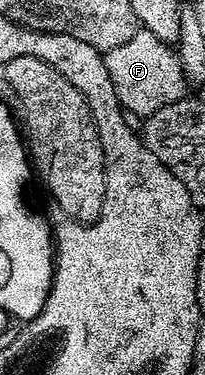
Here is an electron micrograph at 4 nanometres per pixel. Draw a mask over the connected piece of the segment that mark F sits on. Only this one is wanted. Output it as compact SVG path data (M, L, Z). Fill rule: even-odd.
M138 28L127 43L104 50L103 56L107 63L107 75L111 75L121 108L134 118L150 117L159 111L159 107L167 107L167 103L175 103L180 97L186 96L187 82L176 52L151 31Z

